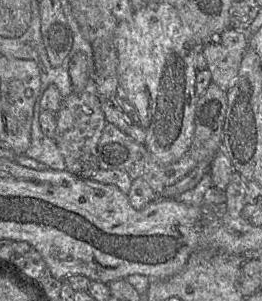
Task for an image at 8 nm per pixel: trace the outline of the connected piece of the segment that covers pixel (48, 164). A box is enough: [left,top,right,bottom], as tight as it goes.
[16,101,65,171]

